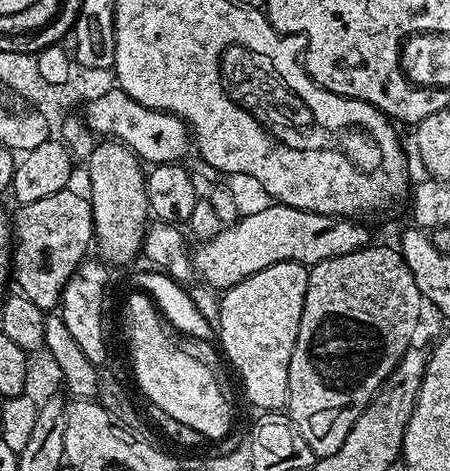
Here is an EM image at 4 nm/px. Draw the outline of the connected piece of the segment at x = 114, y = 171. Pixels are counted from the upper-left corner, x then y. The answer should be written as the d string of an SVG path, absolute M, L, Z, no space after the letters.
M116 140L98 141L87 156L88 162L87 197L91 211L91 234L96 249L97 246L101 249L100 257L106 263L129 262L136 254L142 253L147 223L151 218L143 163L133 151Z

